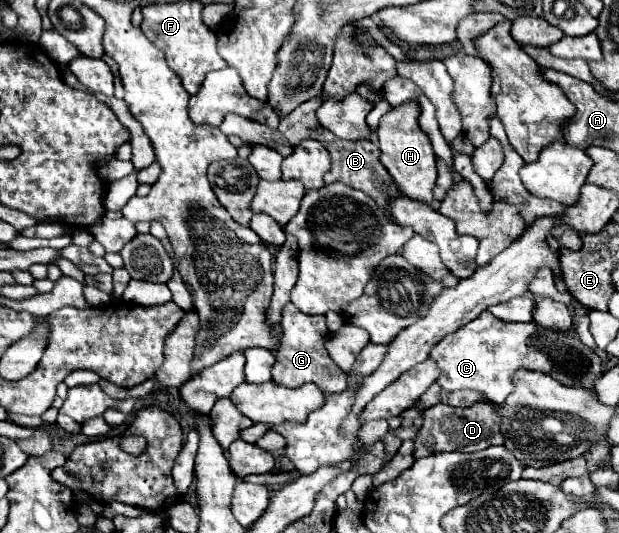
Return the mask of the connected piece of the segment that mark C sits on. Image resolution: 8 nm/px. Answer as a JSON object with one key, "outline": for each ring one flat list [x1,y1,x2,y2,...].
{"outline":[[484,311,480,317,450,333,432,347,430,357,440,367,438,385,444,391,472,389,478,391,486,401,494,405,504,405,506,397,514,389,514,373,520,369,548,373,556,381,568,387,594,389,594,381,602,377,602,359,590,347,586,347,576,333,576,323,568,333,556,333,550,329,540,329,534,321,530,323,508,323,496,319,492,313]]}

